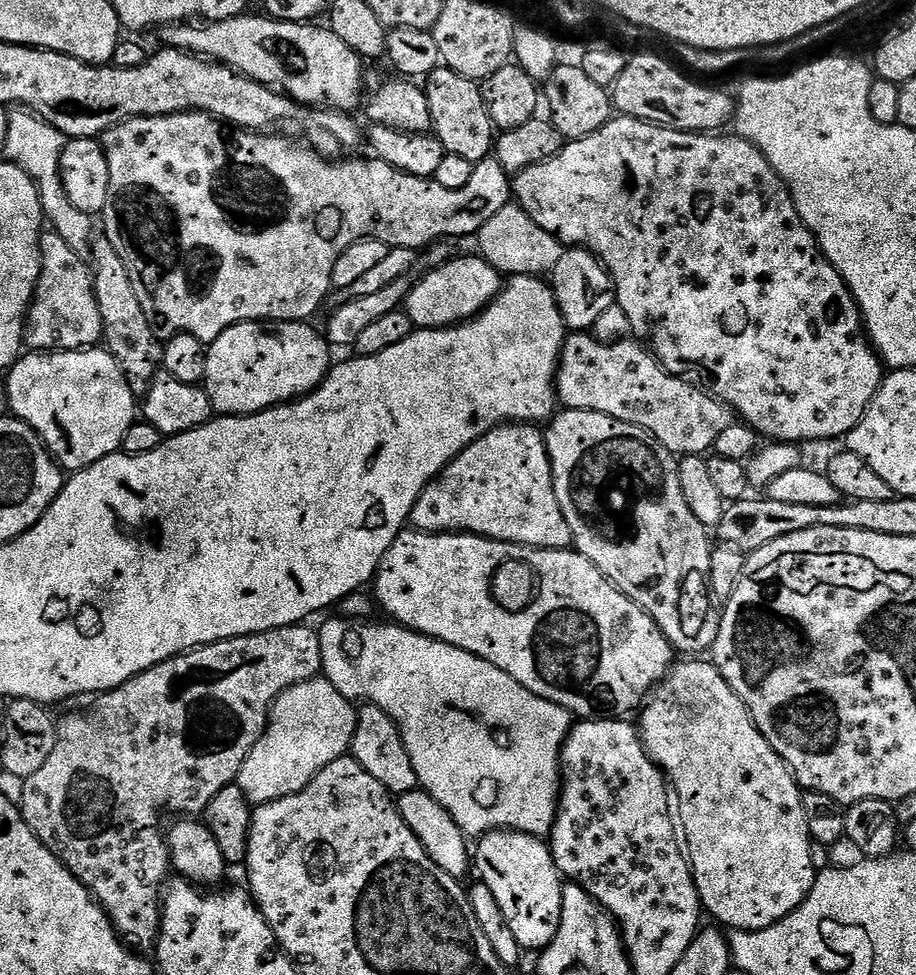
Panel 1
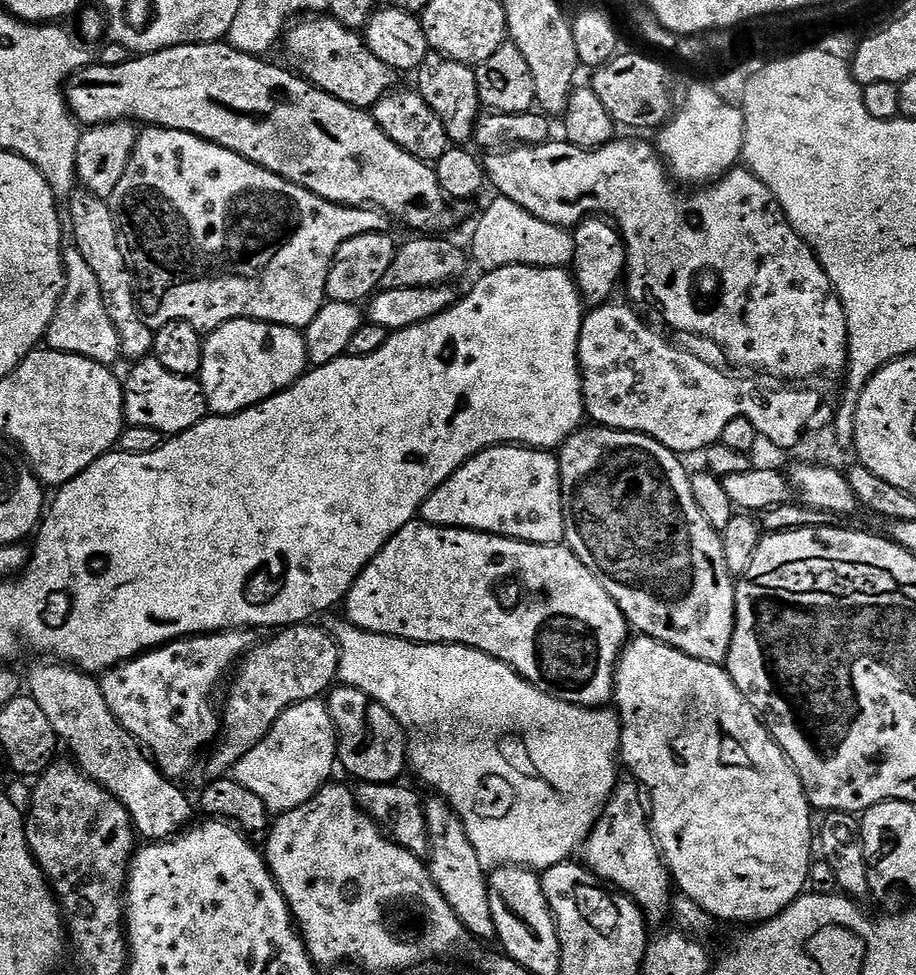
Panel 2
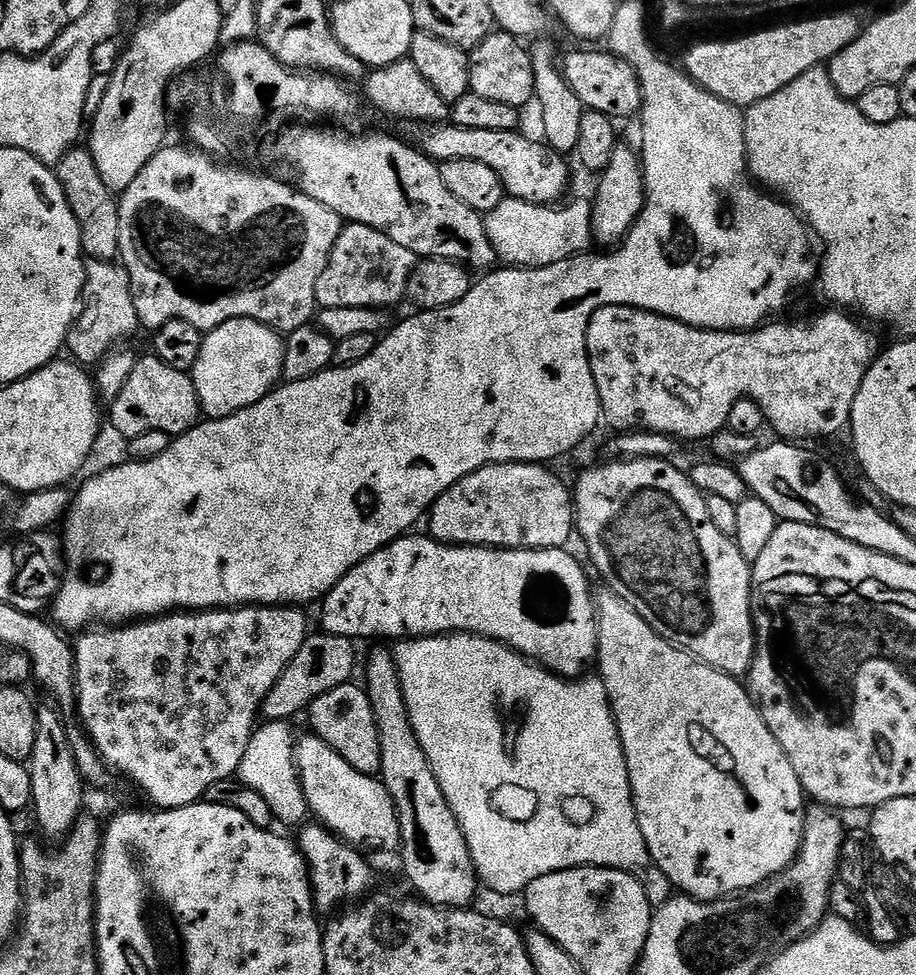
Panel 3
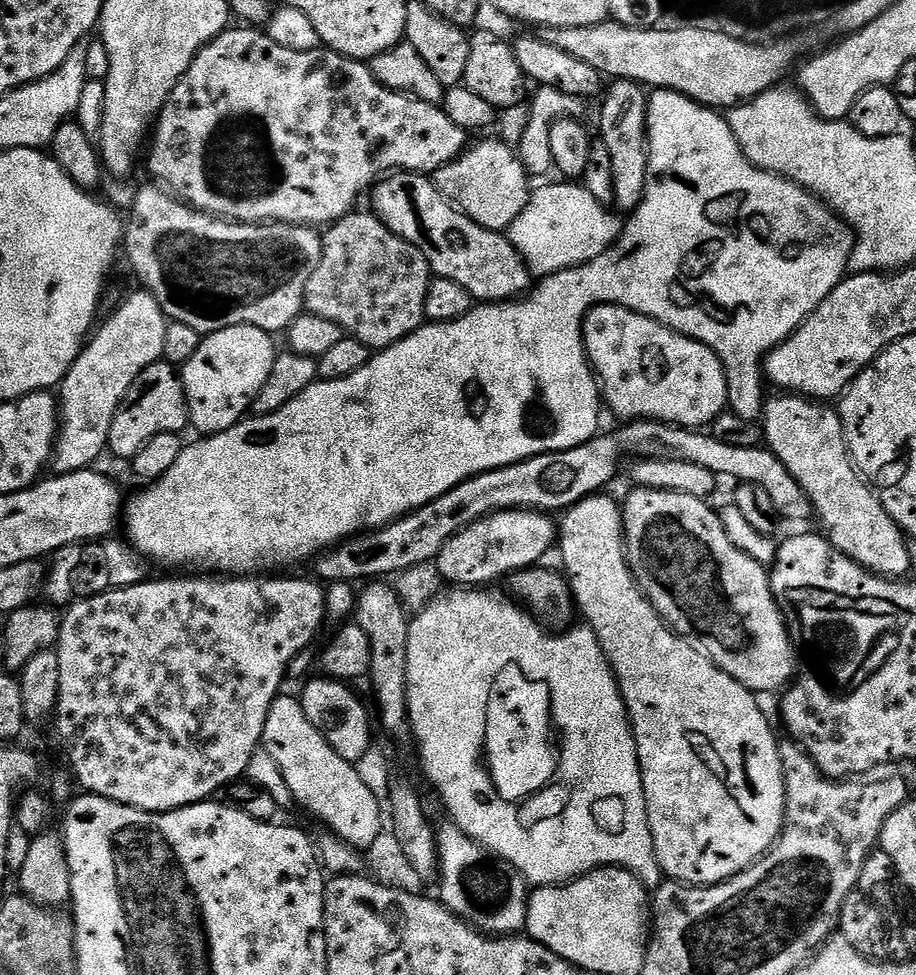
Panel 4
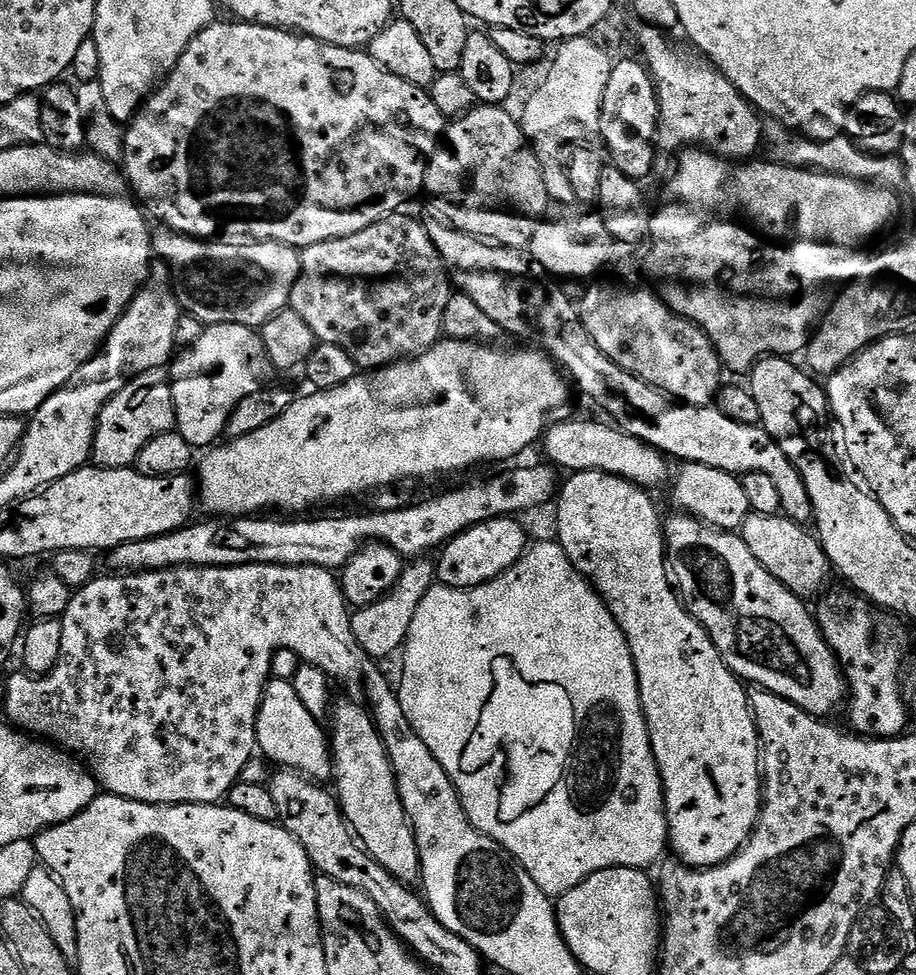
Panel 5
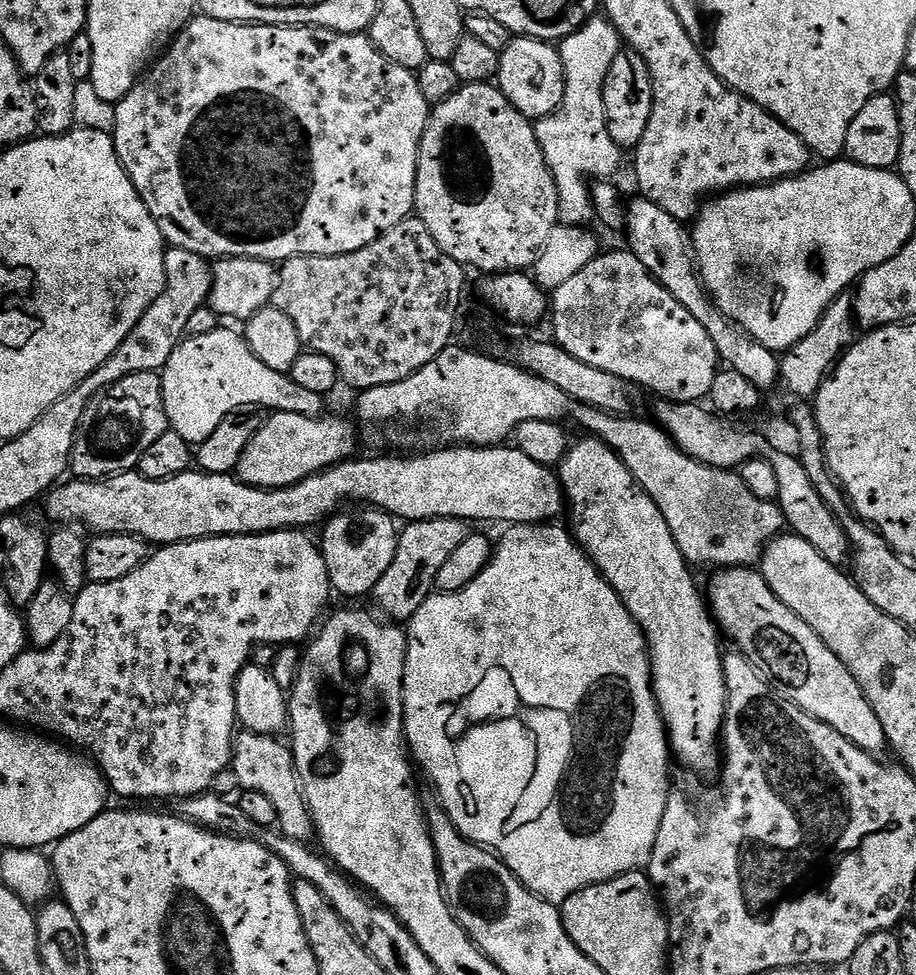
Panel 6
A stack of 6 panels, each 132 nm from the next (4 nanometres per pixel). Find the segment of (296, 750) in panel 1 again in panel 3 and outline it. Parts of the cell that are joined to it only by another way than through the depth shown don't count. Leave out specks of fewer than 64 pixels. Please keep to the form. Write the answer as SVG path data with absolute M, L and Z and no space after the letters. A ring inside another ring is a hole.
M268 720L261 723L250 738L250 746L246 746L246 754L242 754L238 779L250 790L258 790L266 803L270 805L273 817L284 824L300 826L309 819L308 803L300 785L300 774L296 771L297 733L288 729L289 725L282 720Z

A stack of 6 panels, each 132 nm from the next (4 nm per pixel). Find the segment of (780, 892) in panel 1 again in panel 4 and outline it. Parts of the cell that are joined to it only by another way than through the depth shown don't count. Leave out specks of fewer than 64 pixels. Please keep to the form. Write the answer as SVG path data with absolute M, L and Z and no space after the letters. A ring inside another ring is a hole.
M608 494L587 496L576 505L567 509L558 520L558 552L564 559L563 571L566 573L568 585L572 587L572 598L575 607L585 616L587 627L594 630L598 642L608 659L608 665L616 675L616 681L620 687L620 693L624 699L624 705L628 711L628 721L632 724L634 742L638 750L638 762L642 774L642 786L646 794L646 810L650 822L650 834L654 838L654 850L660 863L661 873L669 881L689 886L707 886L720 884L724 880L734 878L740 872L744 872L761 860L772 845L776 843L780 832L784 828L784 811L786 810L786 786L784 785L784 764L780 761L780 744L760 709L757 697L746 686L742 686L730 674L721 670L712 659L705 656L703 651L693 641L685 640L676 635L665 624L664 619L654 610L654 606L642 594L642 590L636 585L632 577L632 571L628 565L628 554L624 550L624 513L621 505L616 504Z

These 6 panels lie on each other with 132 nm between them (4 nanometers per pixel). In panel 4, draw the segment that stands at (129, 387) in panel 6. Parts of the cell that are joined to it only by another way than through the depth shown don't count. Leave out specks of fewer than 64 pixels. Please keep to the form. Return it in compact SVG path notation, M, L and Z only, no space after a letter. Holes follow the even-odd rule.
M167 362L151 364L138 374L134 386L130 386L126 398L122 398L110 426L107 451L128 462L142 450L142 446L146 446L146 442L150 442L150 438L154 438L154 434L183 433L189 424L184 382L177 365Z

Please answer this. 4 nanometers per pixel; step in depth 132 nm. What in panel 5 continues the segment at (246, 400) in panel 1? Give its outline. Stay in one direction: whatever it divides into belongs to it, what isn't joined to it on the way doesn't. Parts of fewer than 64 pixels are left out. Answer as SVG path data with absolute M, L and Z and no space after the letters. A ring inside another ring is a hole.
M237 324L207 325L202 338L194 346L183 349L170 364L175 431L190 442L193 450L211 449L221 439L219 436L225 435L234 406L265 387L272 375L274 369L257 329Z

